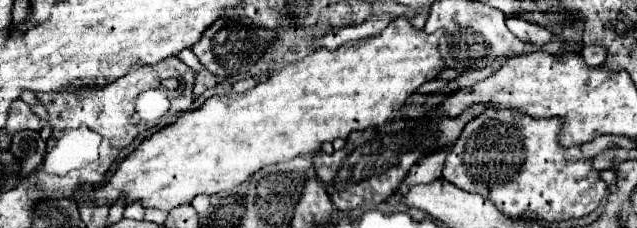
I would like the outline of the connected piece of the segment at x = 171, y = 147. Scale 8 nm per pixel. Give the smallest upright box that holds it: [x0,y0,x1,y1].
[89,18,443,212]

